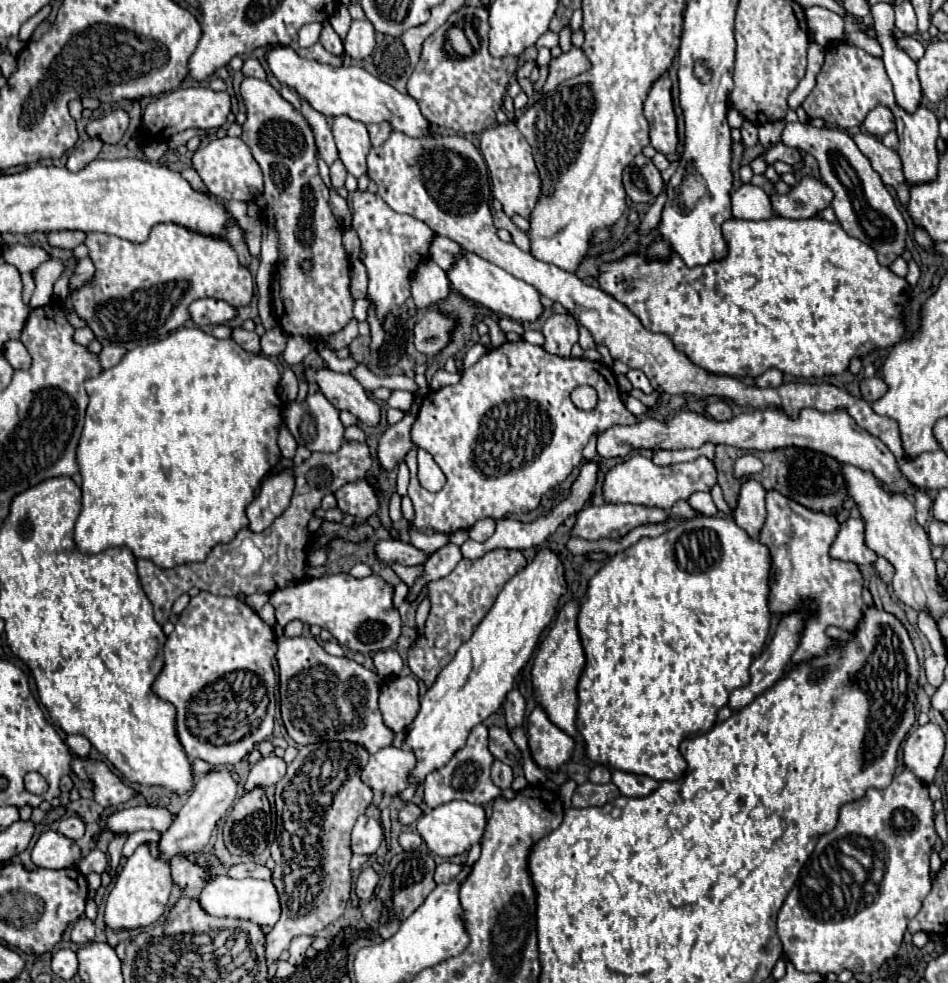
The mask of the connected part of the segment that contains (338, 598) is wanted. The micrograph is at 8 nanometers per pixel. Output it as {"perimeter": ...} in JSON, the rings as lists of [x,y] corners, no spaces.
{"perimeter":[[[349,574],[321,576],[307,582],[299,582],[271,594],[271,604],[277,612],[277,624],[285,628],[291,620],[299,618],[307,624],[317,624],[329,630],[341,646],[347,646],[361,654],[375,654],[391,648],[401,636],[401,616],[393,606],[393,584],[377,574],[367,578],[353,578]]]}

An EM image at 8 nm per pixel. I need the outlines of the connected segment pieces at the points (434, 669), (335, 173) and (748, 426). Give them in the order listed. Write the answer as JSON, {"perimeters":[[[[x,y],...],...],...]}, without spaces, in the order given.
{"perimeters":[[[[487,552],[487,556],[479,560],[459,560],[455,570],[435,582],[427,584],[427,598],[431,602],[429,618],[425,624],[425,634],[417,638],[417,642],[409,648],[409,668],[413,674],[417,674],[427,686],[435,682],[435,676],[439,676],[441,668],[449,664],[457,652],[457,648],[467,642],[473,634],[473,630],[479,626],[479,622],[485,618],[485,614],[495,604],[497,594],[505,586],[507,580],[511,580],[517,572],[521,572],[527,566],[525,556],[515,552]]],[[[337,160],[333,166],[331,166],[331,182],[335,188],[341,188],[345,184],[345,178],[347,178],[347,170],[343,166],[341,160]]],[[[763,408],[747,414],[739,414],[727,422],[717,422],[705,414],[693,410],[681,410],[669,420],[657,420],[653,416],[637,422],[635,426],[611,426],[597,438],[597,454],[605,460],[625,458],[639,450],[679,450],[679,448],[701,448],[703,444],[729,444],[745,450],[771,450],[771,448],[811,448],[835,458],[841,464],[855,464],[857,468],[869,470],[887,488],[895,488],[905,496],[915,492],[915,486],[907,482],[897,466],[891,450],[873,434],[863,430],[845,408],[837,408],[833,412],[819,412],[815,408],[799,410],[797,418],[791,418],[785,410],[779,408]]]]}

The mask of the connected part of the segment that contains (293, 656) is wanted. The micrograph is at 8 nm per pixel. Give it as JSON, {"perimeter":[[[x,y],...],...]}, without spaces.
{"perimeter":[[[279,638],[279,692],[281,716],[289,736],[297,744],[317,744],[327,740],[361,744],[369,754],[393,742],[393,732],[383,724],[377,708],[381,678],[349,658],[327,654],[315,638]]]}

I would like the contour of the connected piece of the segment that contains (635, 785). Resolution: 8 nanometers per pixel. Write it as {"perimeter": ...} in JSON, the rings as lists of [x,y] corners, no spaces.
{"perimeter":[[[621,770],[613,772],[613,784],[619,788],[623,796],[633,796],[633,798],[649,796],[659,786],[659,782],[651,776],[631,774],[631,772],[621,772]]]}

